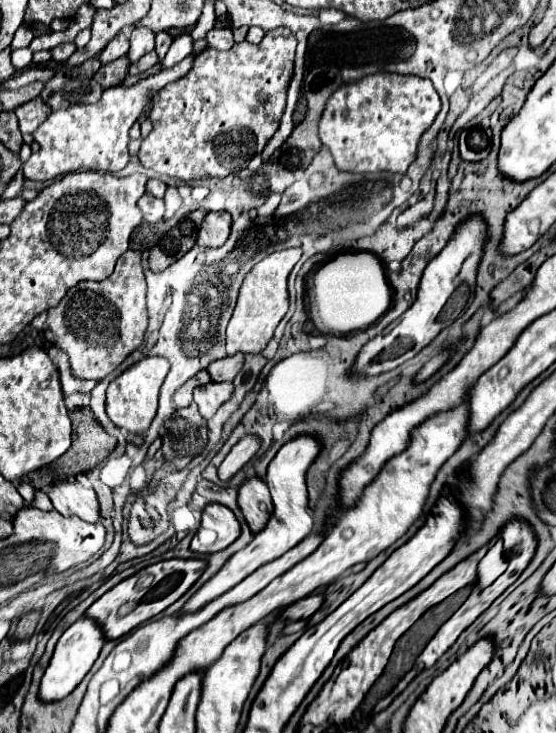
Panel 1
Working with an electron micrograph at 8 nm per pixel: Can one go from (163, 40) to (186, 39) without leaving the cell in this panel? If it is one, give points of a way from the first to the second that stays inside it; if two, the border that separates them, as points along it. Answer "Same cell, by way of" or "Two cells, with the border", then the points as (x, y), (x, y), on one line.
Two cells, with the border (160, 60), (163, 60), (165, 58), (165, 55), (167, 54), (167, 51), (169, 50), (169, 47), (171, 46), (171, 43), (174, 39)

